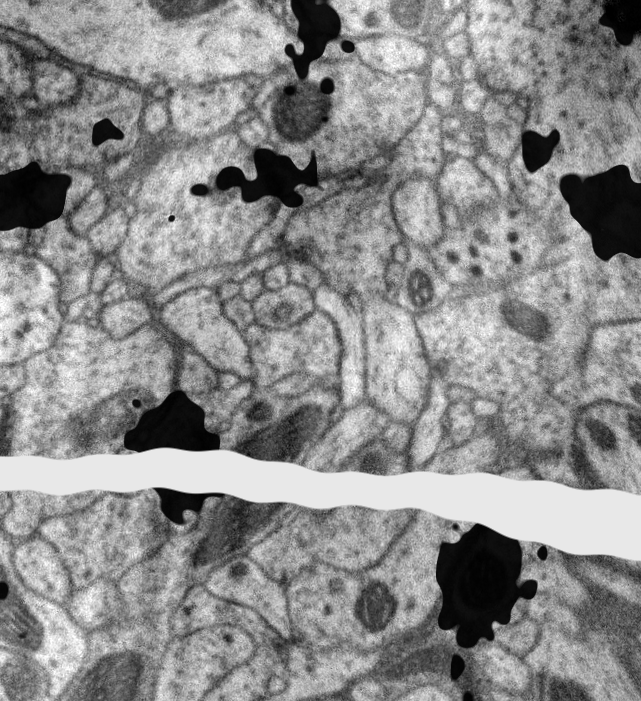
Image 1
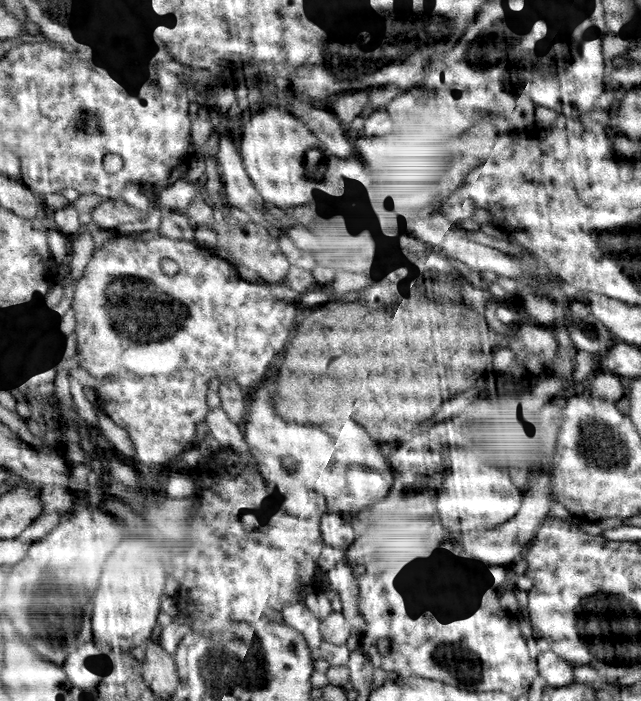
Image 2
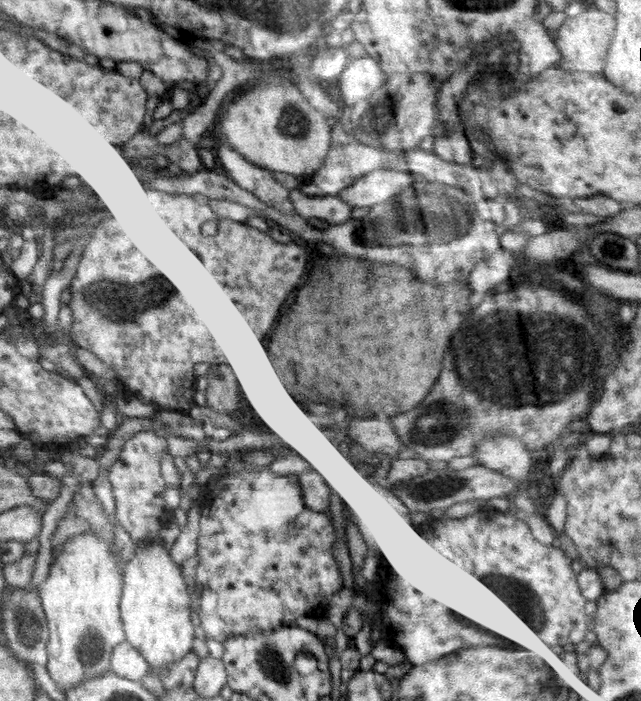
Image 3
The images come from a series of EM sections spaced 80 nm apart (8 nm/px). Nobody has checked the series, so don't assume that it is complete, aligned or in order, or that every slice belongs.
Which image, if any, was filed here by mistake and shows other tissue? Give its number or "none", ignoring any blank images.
1

